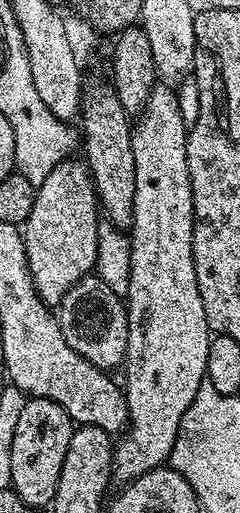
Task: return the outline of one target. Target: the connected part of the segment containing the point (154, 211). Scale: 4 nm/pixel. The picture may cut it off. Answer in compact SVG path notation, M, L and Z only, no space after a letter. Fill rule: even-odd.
M170 85L155 86L144 109L137 116L131 133L136 189L133 222L128 228L130 284L127 285L126 291L124 290L128 300L128 349L124 360L128 426L114 448L113 473L113 478L117 482L119 479L119 484L122 485L132 482L144 473L155 471L169 460L174 451L174 442L178 439L178 432L182 430L184 413L188 413L188 405L192 405L200 385L206 378L208 345L212 332L204 317L204 301L196 285L196 265L192 253L194 202L192 181L188 177L187 134L175 88Z

